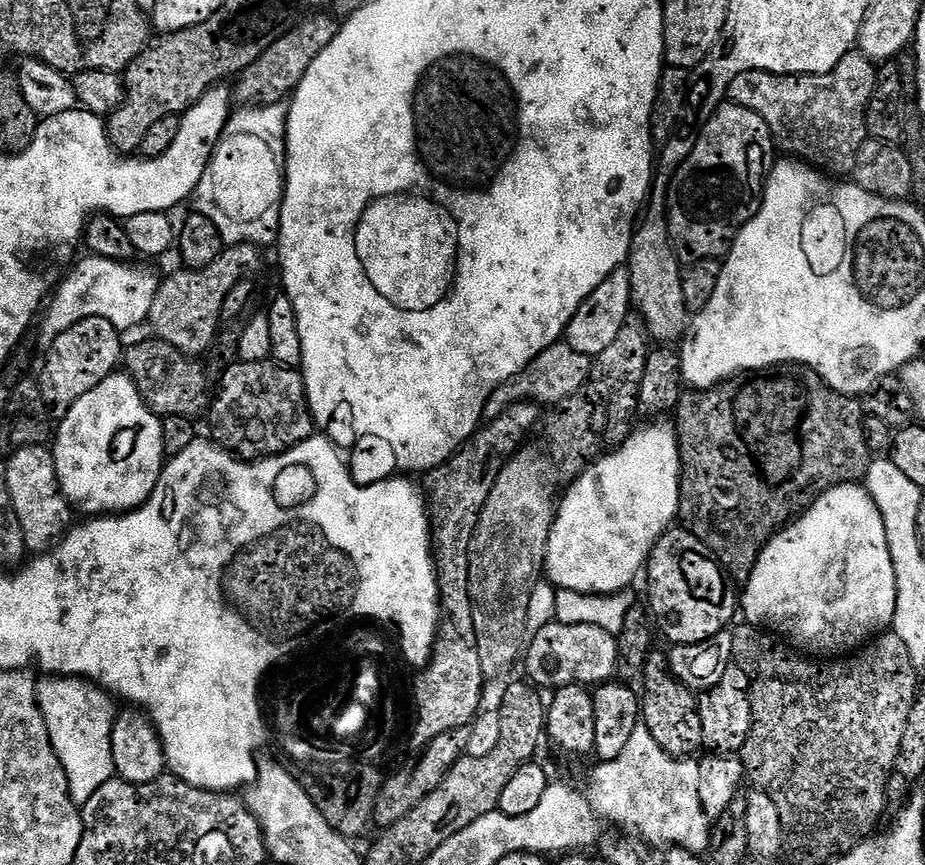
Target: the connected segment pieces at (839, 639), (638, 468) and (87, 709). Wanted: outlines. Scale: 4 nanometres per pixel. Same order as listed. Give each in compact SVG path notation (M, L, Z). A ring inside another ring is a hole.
M840 484L837 488L831 488L823 496L819 496L795 522L789 523L782 531L773 536L770 543L765 546L760 554L760 561L751 569L752 577L748 580L748 589L742 592L742 616L752 626L759 626L765 630L772 630L774 626L792 628L800 640L805 640L812 648L820 652L836 652L832 654L848 654L861 646L867 645L873 638L887 633L893 627L896 616L897 587L895 578L895 566L891 560L890 546L887 544L886 526L883 525L883 516L879 512L868 489L855 484Z
M652 424L649 428L637 427L622 446L613 452L616 452L613 456L604 454L599 460L589 463L584 472L570 484L564 501L563 496L559 501L546 555L546 576L557 589L565 588L568 592L597 597L609 597L631 589L636 575L645 571L648 558L658 541L677 523L676 515L679 512L681 515L682 444L677 429L675 432L664 424Z
M70 676L44 678L37 683L36 700L48 723L54 750L68 775L68 789L78 806L91 801L107 780L113 779L116 762L112 753L112 731L118 719L113 697L103 688Z

